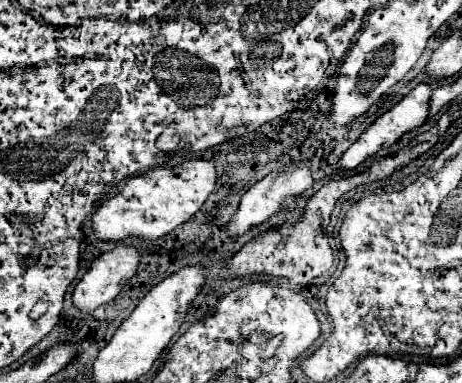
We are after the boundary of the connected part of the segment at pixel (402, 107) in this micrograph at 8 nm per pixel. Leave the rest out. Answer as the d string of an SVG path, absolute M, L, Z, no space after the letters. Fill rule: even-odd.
M418 83L406 97L402 97L390 111L386 111L384 115L380 115L360 137L358 141L342 155L340 159L340 169L354 169L358 167L366 157L374 155L376 151L380 151L386 145L392 145L400 139L400 135L404 135L406 131L412 131L416 127L420 127L428 115L430 115L430 91L432 87L428 83Z

